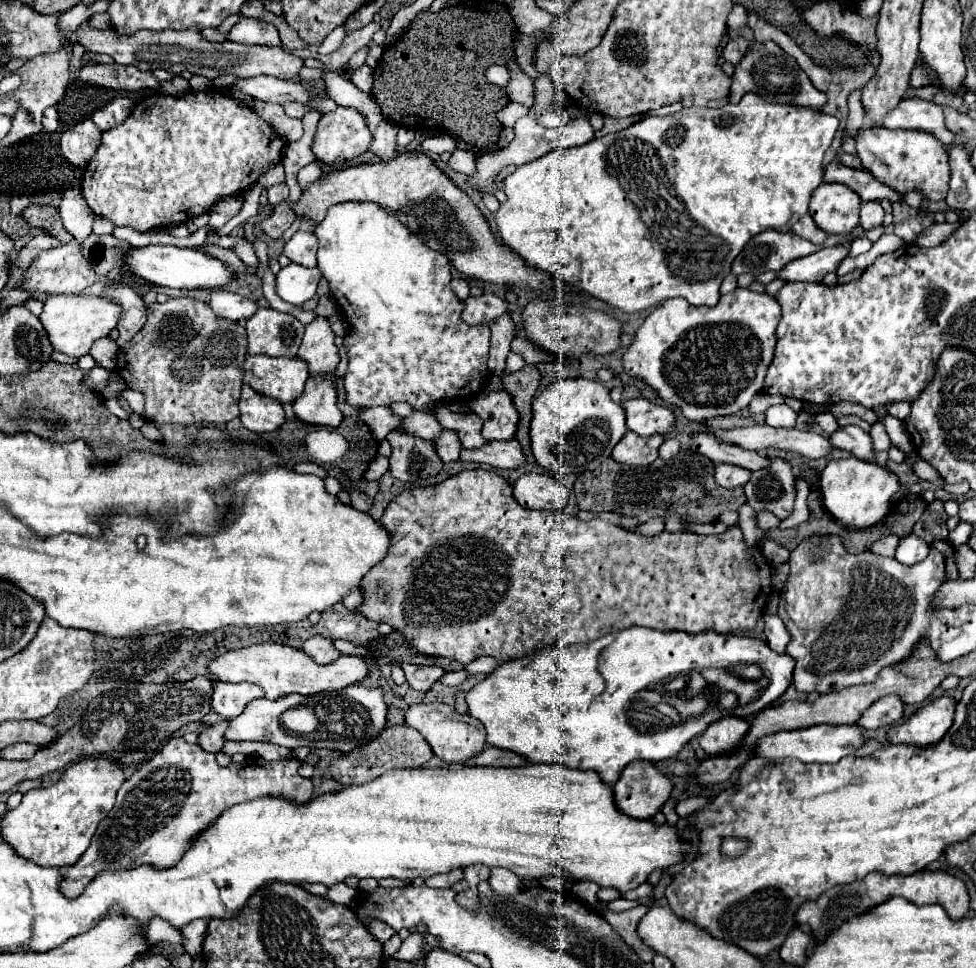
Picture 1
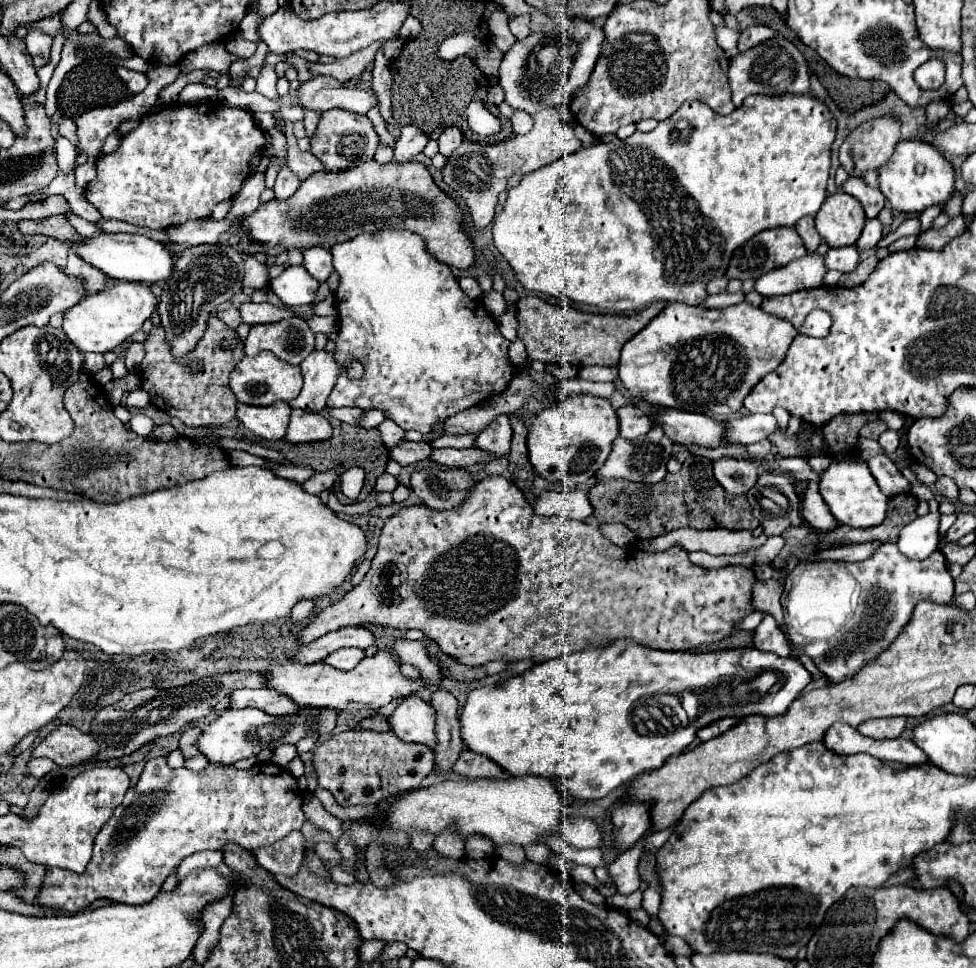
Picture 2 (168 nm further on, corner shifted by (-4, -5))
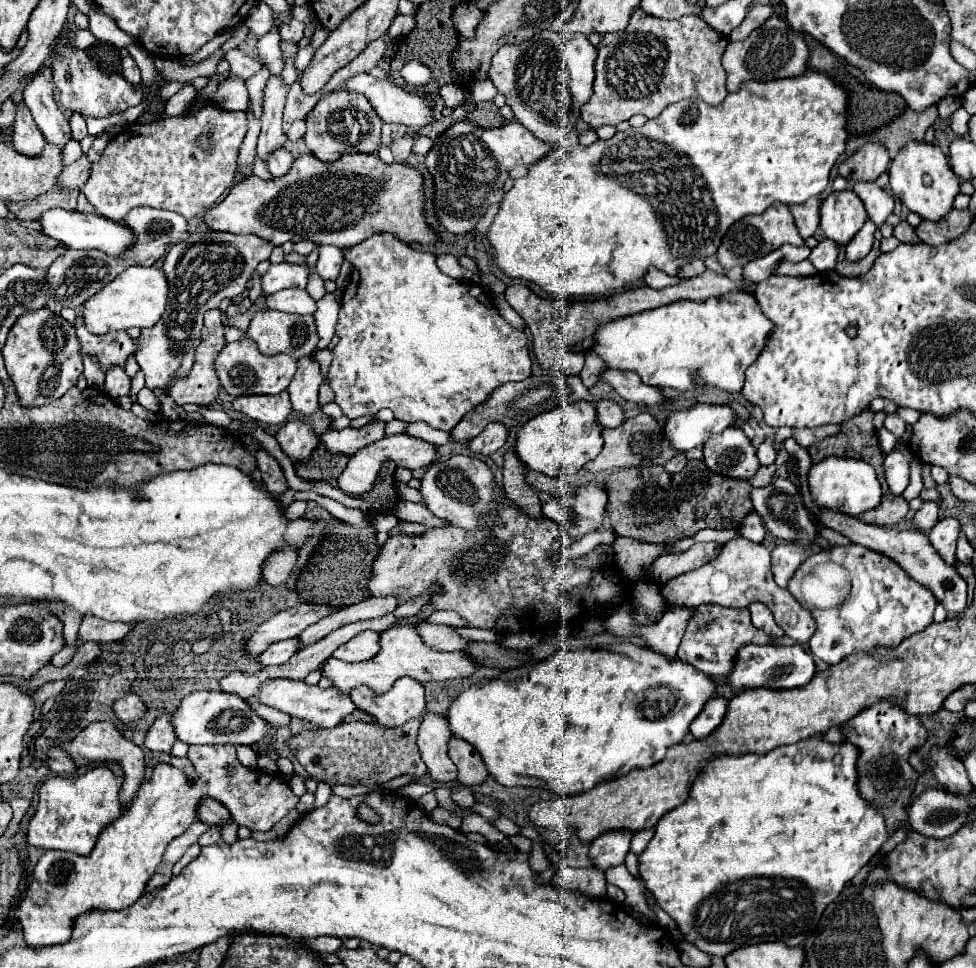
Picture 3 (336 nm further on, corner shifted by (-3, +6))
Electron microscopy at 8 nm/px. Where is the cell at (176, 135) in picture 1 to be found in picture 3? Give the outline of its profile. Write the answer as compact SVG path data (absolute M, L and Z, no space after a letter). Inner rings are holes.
M206 105L192 117L178 115L148 125L132 123L108 143L102 157L92 165L82 193L96 207L98 215L112 221L122 221L134 207L166 209L186 219L200 217L232 185L246 131L248 121L244 111L222 111L216 105ZM206 125L214 127L212 143L216 147L212 151L202 151L196 145L196 137Z

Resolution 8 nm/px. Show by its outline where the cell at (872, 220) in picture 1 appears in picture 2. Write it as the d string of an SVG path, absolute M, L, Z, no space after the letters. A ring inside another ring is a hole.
M869 218L869 220L865 222L865 228L863 228L863 232L861 232L861 238L857 240L857 248L859 248L861 252L875 248L877 242L883 238L881 230L883 230L881 220L879 220L879 218Z

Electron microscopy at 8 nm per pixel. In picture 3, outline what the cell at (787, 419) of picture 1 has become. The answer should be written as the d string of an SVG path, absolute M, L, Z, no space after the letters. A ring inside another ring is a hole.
M696 403L690 409L674 411L668 415L664 425L664 437L670 441L672 449L688 451L702 447L704 441L726 427L736 423L736 415L728 405Z

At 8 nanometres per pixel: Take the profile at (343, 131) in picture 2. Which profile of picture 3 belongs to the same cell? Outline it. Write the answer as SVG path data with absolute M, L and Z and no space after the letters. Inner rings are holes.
M332 91L324 95L318 105L306 115L306 147L320 159L320 161L336 161L340 155L346 153L374 153L380 149L380 133L382 133L382 119L372 109L370 101L352 91Z

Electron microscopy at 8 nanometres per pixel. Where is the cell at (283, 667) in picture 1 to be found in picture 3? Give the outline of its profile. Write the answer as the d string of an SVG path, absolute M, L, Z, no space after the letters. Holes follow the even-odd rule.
M398 625L388 629L382 635L382 649L380 653L366 661L366 663L344 663L340 659L330 657L322 665L322 675L330 677L334 687L338 687L342 693L350 693L358 685L366 685L374 689L376 693L384 693L390 689L390 685L400 677L412 677L418 683L426 681L446 681L446 679L464 679L470 677L476 671L476 661L466 651L436 651L428 647L422 637L418 635L416 625Z

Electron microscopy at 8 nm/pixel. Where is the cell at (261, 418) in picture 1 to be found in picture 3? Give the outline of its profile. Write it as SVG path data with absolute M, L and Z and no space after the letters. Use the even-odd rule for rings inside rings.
M282 391L278 395L248 395L234 399L234 411L242 413L252 421L262 423L286 423L292 415L292 405L288 393Z

